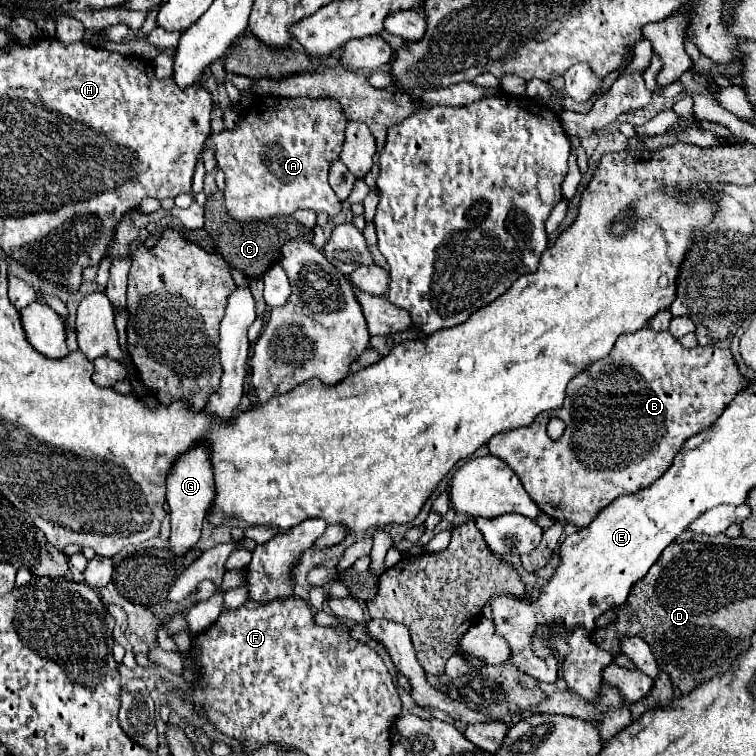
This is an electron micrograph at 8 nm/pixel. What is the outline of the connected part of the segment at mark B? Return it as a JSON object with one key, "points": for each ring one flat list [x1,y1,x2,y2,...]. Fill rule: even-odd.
{"points":[[641,328,631,334,621,334,609,356,593,362,587,370,571,378,565,402,559,410,539,414,539,418,535,418,527,428,495,434,487,448,489,454,501,458,511,470,515,470,541,512,553,520,573,522,583,528,589,526,599,510,619,498,619,494,633,494,639,486,655,482,655,478,671,466,671,458,675,458,679,446,683,446,687,438,705,430,705,426,711,426,715,418,719,418,719,412,723,412,731,398,747,384,749,382,735,366,729,348,695,346,689,350,683,348,667,330,653,332,651,328],[553,416,567,424,567,430,559,440,551,440,547,436,547,422]]}

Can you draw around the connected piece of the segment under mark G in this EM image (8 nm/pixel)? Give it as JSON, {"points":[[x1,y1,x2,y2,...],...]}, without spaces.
{"points":[[199,444,191,448,179,462,175,462,169,478,167,478,167,504,169,504,169,516,171,516,171,536,169,536,169,550,175,558,183,558,185,552,189,552,203,528,205,514,211,506,215,486,213,486,213,474,211,474,211,460,207,454,207,446]]}

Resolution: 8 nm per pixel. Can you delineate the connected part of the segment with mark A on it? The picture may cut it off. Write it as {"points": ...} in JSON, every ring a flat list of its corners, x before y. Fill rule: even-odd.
{"points":[[331,98,311,100,275,100,273,106,251,106,235,130,223,130,213,134,209,140,215,144,215,158,219,168,225,172,225,202,233,218,241,222,251,222,255,218,273,218,289,216,299,208,309,208,317,214,325,212,331,218,341,212,341,200,335,196,333,188,327,182,327,170,331,160,339,156,343,144,343,126,347,118,339,112,339,104]]}

